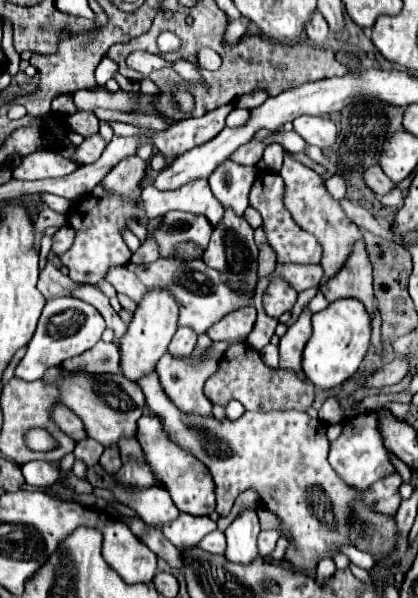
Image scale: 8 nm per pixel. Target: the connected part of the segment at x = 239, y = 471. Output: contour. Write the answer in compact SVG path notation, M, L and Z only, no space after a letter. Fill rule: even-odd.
M157 373L143 377L143 379L139 381L139 387L143 389L145 399L147 399L147 405L151 407L151 411L153 411L157 417L163 419L163 425L167 427L169 437L171 437L175 443L179 443L183 449L191 451L201 463L207 465L207 469L209 469L209 473L213 475L213 481L215 481L215 493L217 493L217 509L215 509L215 511L217 511L221 517L229 515L229 511L231 511L231 507L233 507L237 495L241 495L241 493L245 493L245 491L255 491L255 493L259 495L259 499L261 499L261 505L263 505L265 509L267 509L267 505L269 505L269 511L279 519L279 523L281 523L281 527L283 527L281 535L291 533L291 541L289 541L289 547L287 547L287 551L285 551L285 561L287 561L295 571L313 573L313 569L317 567L317 563L319 563L321 559L333 559L337 553L341 553L341 549L339 549L341 545L351 545L351 541L349 541L349 529L351 529L351 521L353 521L351 518L354 516L353 501L355 501L356 492L353 489L349 489L349 487L337 477L337 473L331 469L331 465L327 463L329 441L327 441L327 437L325 437L325 429L327 429L327 424L325 422L321 423L319 419L311 419L311 417L309 417L307 413L303 413L303 411L269 411L269 413L245 411L237 421L229 421L229 419L227 419L227 421L221 423L221 421L217 421L215 417L199 417L199 415L185 415L185 413L181 413L181 411L167 399L167 395L163 393L163 389L161 389L161 385L159 385L159 379L157 379ZM313 485L319 485L321 491L309 491L309 487L313 487Z

